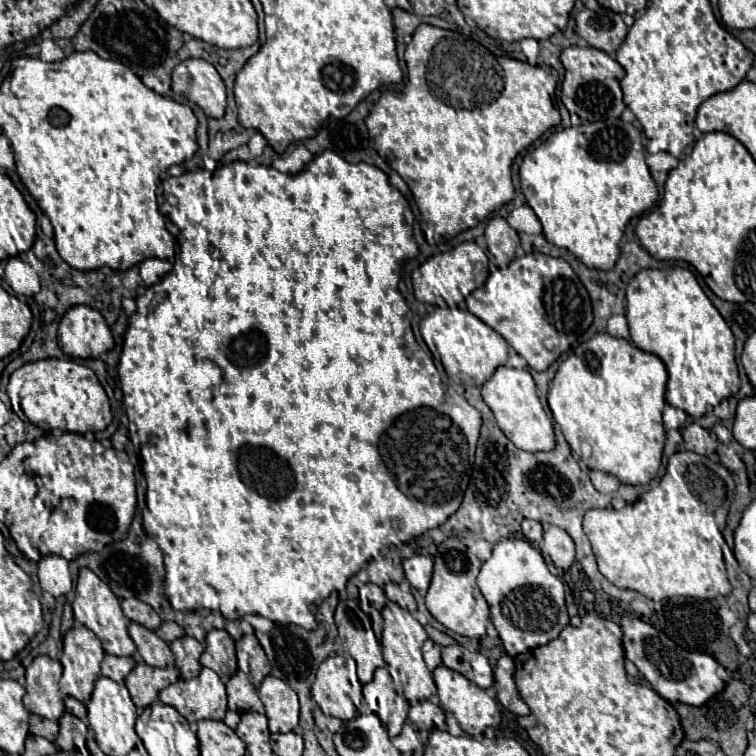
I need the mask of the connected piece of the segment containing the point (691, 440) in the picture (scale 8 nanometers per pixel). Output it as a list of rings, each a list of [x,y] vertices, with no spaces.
[[[694,422],[684,426],[682,440],[684,442],[681,443],[680,450],[690,450],[696,454],[704,454],[704,456],[708,456],[716,450],[716,440],[710,436],[710,432]]]

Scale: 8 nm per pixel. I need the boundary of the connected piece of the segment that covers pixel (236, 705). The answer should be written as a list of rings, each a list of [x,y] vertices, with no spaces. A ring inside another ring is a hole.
[[[236,672],[228,682],[226,682],[226,692],[228,692],[228,708],[244,714],[244,712],[264,712],[264,706],[258,698],[256,688],[252,686],[250,678],[244,672]]]

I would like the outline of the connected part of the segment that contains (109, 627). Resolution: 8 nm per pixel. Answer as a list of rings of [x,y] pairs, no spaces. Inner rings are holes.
[[[90,568],[80,570],[78,584],[76,584],[76,598],[74,598],[72,608],[74,608],[74,618],[86,628],[90,628],[100,638],[106,654],[114,654],[114,656],[134,656],[136,654],[136,644],[132,642],[128,634],[130,620],[124,616],[120,608],[120,600],[108,588],[108,584],[102,582]]]

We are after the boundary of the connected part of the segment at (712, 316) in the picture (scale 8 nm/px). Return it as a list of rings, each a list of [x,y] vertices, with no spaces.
[[[688,268],[640,270],[626,288],[626,318],[630,340],[646,352],[662,358],[668,370],[666,402],[698,418],[708,414],[722,398],[730,398],[740,388],[734,334],[718,314]]]

